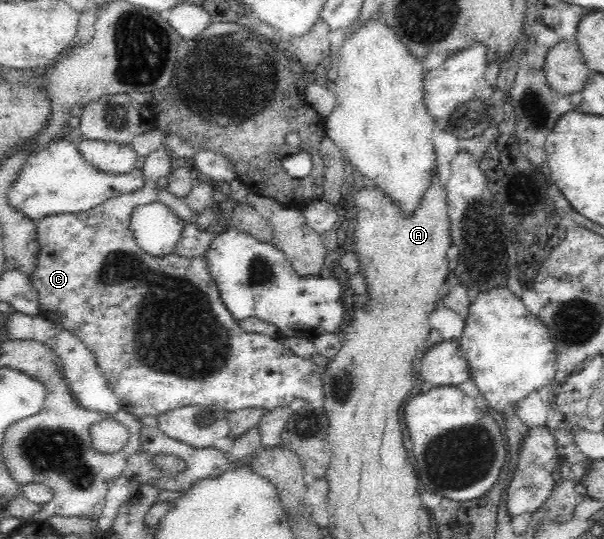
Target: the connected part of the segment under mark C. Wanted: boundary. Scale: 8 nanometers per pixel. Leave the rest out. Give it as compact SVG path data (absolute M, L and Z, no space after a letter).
M161 147L159 150L148 154L145 157L142 168L145 184L131 194L122 194L115 198L110 198L103 204L82 213L58 214L39 218L39 222L35 223L39 250L37 250L37 256L35 256L37 257L37 260L35 260L35 271L32 273L30 280L38 294L40 314L51 322L60 324L65 330L71 331L71 334L74 334L81 342L87 345L87 348L94 354L97 366L103 371L104 376L107 377L108 384L117 395L120 408L138 419L146 416L158 417L160 414L182 406L201 405L224 409L227 412L249 408L249 406L262 406L269 411L279 408L279 406L288 406L295 398L303 398L307 403L322 401L324 398L323 369L311 359L307 360L293 355L287 347L279 345L279 341L275 338L264 334L257 335L243 331L229 312L229 309L224 305L217 283L208 269L204 254L188 259L187 257L180 257L174 252L172 255L159 258L152 257L139 248L129 228L131 212L137 205L157 201L157 180L163 178L163 176L168 177L170 175L172 171L171 156L166 147Z

